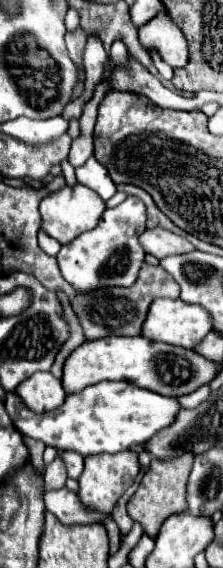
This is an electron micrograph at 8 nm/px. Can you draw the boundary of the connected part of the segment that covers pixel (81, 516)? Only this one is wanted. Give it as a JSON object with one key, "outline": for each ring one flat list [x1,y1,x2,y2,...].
{"outline":[[65,487,57,489,57,491,47,491,45,505,47,505,47,511,51,511,65,525,99,523,105,517,101,513,87,513,87,509,83,509,83,503,77,497,77,493,71,493]]}

